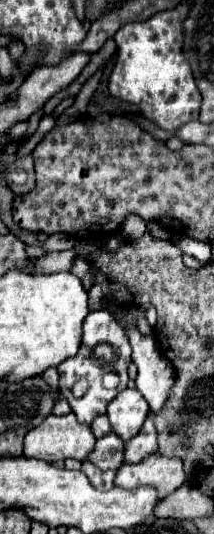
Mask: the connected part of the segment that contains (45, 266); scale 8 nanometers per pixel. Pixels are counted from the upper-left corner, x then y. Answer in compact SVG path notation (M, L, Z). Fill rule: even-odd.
M69 249L61 253L49 253L41 259L33 259L33 265L35 265L35 273L57 273L57 271L69 271L75 259L77 253Z

